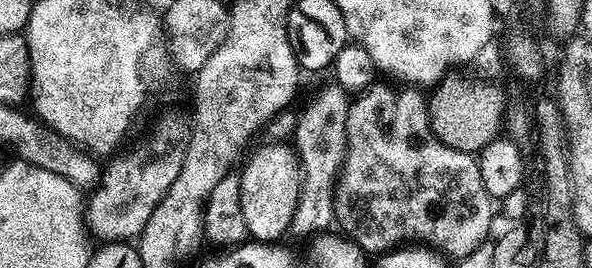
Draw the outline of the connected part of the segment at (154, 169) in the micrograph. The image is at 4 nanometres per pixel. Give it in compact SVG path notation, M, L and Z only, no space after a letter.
M167 156L149 164L144 173L139 164L119 167L118 164L112 163L106 167L102 185L91 192L92 200L89 198L86 203L86 226L89 232L95 238L97 235L104 243L135 240L146 221L150 221L150 213L154 213L158 201L166 197L166 189L174 185L174 177L178 177L176 165L177 159Z

